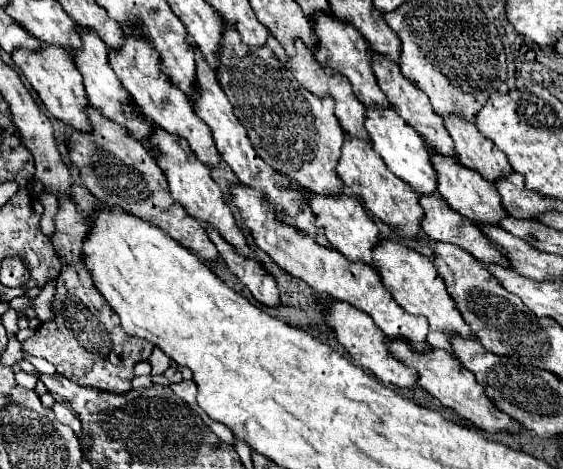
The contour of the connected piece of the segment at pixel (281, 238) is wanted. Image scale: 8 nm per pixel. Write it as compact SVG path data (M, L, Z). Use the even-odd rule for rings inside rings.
M235 185L235 187L231 187L231 191L233 191L233 203L239 207L241 219L245 223L245 227L251 229L257 247L263 249L281 269L285 269L287 273L291 273L297 279L303 279L313 291L329 295L331 299L337 299L337 301L345 301L357 309L365 311L367 315L371 315L375 325L389 339L403 339L405 343L409 341L409 347L415 353L431 351L431 345L427 343L427 331L429 331L427 319L409 315L403 307L399 307L397 301L391 297L391 293L381 283L379 273L373 271L373 267L369 267L361 261L357 261L357 263L347 261L339 251L325 249L325 247L317 245L311 237L303 235L301 231L295 231L293 227L281 223L275 217L273 207L263 199L263 195L259 191L253 191L245 185Z

